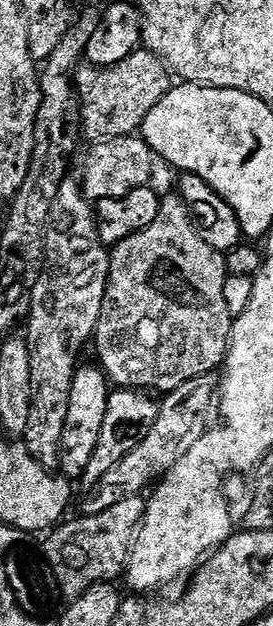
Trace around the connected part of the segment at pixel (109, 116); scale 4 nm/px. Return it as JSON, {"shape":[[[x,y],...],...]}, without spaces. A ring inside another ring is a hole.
{"shape":[[[141,49],[132,51],[130,57],[118,61],[118,65],[81,65],[76,68],[74,82],[80,127],[88,138],[87,142],[93,144],[136,135],[143,128],[146,117],[150,117],[150,109],[154,109],[154,105],[172,90],[174,76],[154,52]]]}

